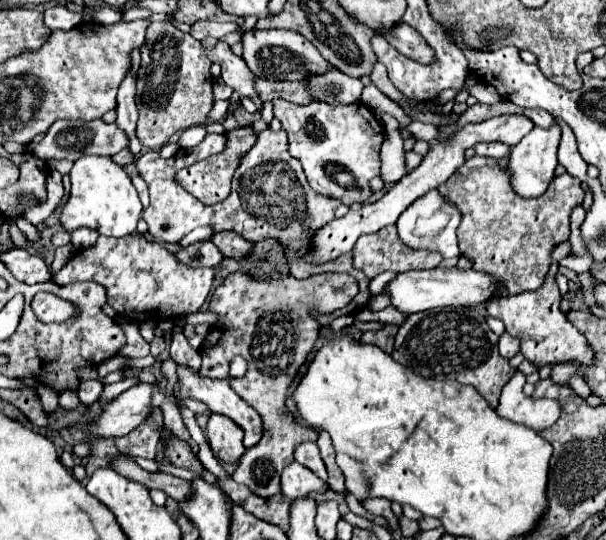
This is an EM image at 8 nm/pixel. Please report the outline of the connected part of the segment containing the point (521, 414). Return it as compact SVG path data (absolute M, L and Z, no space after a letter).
M516 372L516 376L504 386L496 412L512 422L528 424L538 432L556 424L556 420L560 418L560 402L552 398L524 396L522 392L524 384L526 384L524 374Z

